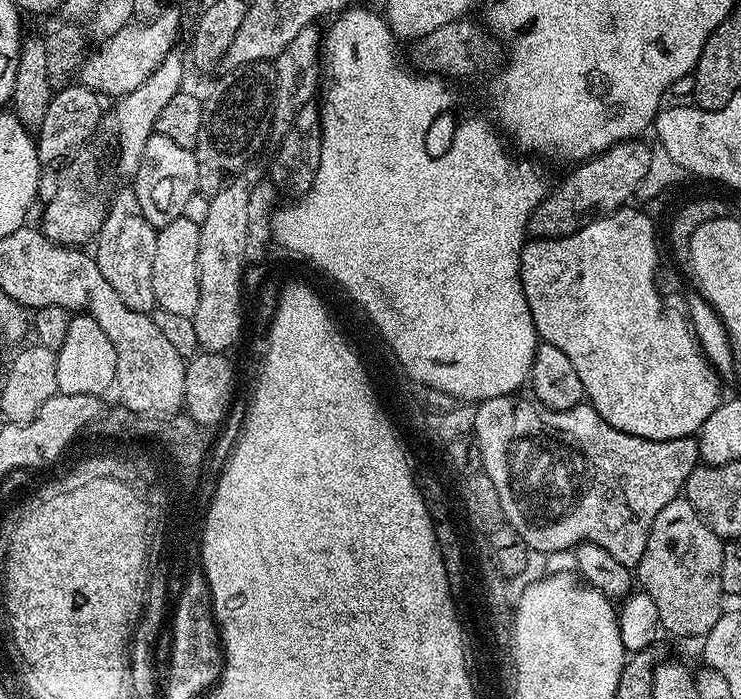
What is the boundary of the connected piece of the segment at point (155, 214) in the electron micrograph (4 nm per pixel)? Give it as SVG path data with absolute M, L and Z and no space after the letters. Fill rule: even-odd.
M155 134L146 142L142 158L131 177L130 191L138 198L142 214L158 230L165 228L174 218L184 215L186 202L198 192L198 161L193 149L176 145L171 138L162 138Z

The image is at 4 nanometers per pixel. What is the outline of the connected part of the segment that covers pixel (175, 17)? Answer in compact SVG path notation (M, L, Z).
M165 7L163 11L147 22L133 22L122 26L118 34L99 45L96 53L85 59L78 71L79 83L85 84L101 97L119 98L138 90L154 70L177 47L176 39L180 36L180 12L176 8Z

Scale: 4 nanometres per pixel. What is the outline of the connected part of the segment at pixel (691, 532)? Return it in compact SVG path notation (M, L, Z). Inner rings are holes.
M683 498L670 502L654 518L646 550L634 572L642 591L654 598L660 627L665 633L703 638L718 622L722 614L720 599L725 595L720 581L724 546L725 541L702 522L698 510Z

